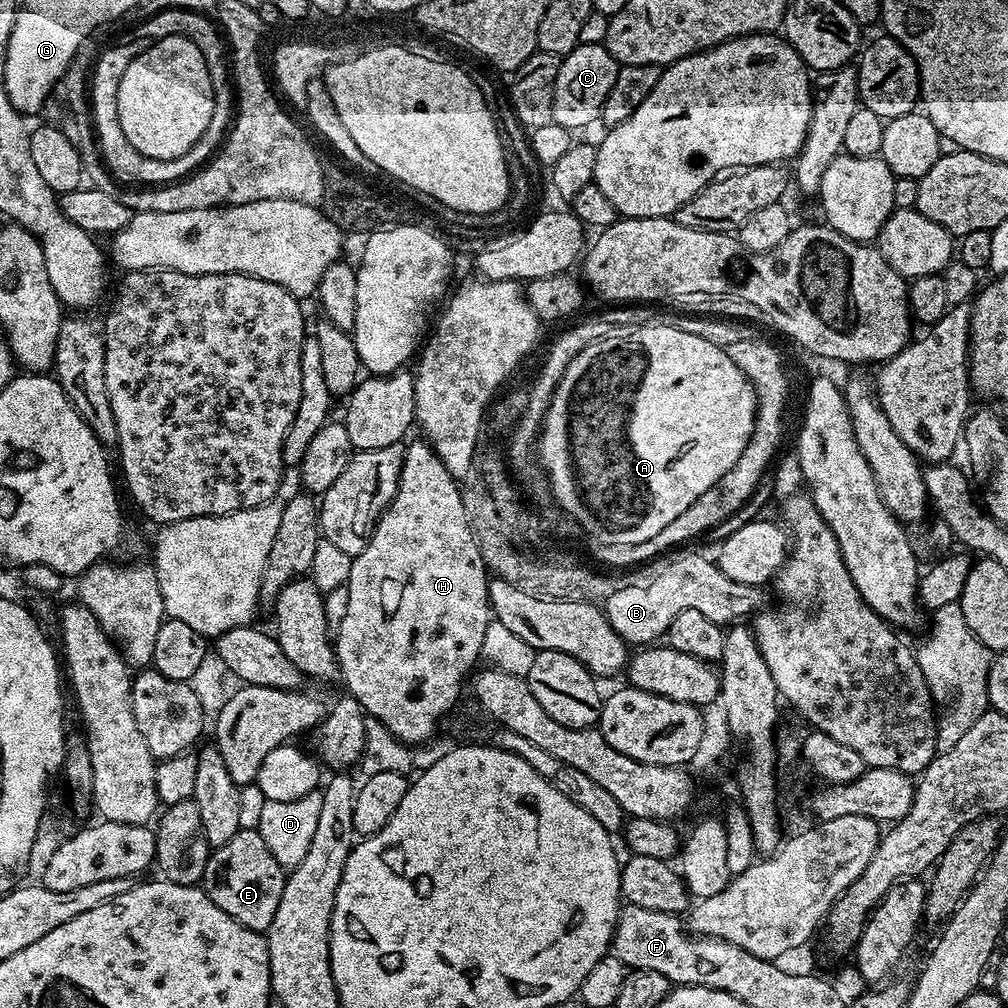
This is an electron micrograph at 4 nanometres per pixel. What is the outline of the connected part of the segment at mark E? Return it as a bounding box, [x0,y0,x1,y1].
[202,828,286,933]

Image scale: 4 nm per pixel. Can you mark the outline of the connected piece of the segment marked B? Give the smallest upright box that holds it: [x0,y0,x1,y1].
[603,550,769,646]

